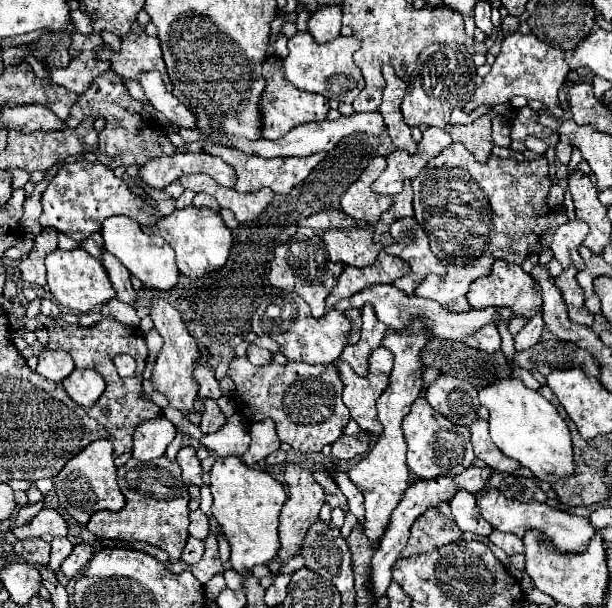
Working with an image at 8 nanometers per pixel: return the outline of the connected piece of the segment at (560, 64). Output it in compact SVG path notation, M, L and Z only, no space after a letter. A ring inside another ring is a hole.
M514 32L502 40L502 50L496 56L496 62L492 64L492 70L484 76L482 84L476 88L470 106L466 106L466 112L472 112L478 106L496 106L496 104L506 104L514 96L524 96L528 100L540 100L552 114L554 118L562 116L562 108L558 104L558 90L566 80L568 74L568 64L566 64L568 52L548 46L542 40L538 40L534 34L520 34Z

